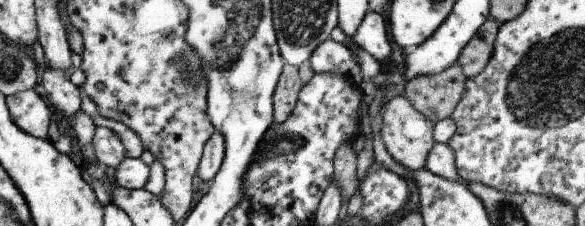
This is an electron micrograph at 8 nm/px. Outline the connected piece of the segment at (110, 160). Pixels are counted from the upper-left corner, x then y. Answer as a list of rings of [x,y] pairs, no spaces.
[[[97,127],[92,143],[96,158],[111,172],[127,158],[122,137],[109,127]]]

